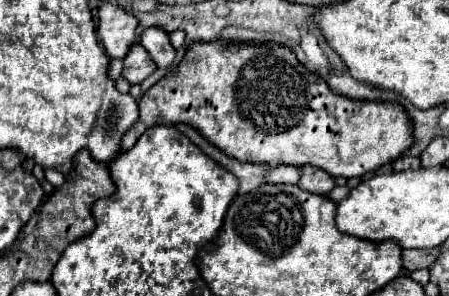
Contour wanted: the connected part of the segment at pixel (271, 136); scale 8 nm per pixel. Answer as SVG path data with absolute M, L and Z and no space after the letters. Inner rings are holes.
M195 41L189 45L177 71L159 79L139 101L139 119L123 135L123 151L131 149L145 129L155 125L187 123L229 157L261 165L313 165L333 177L359 177L401 157L413 139L413 121L399 103L365 101L331 91L327 81L309 71L295 53L281 43L227 43Z

